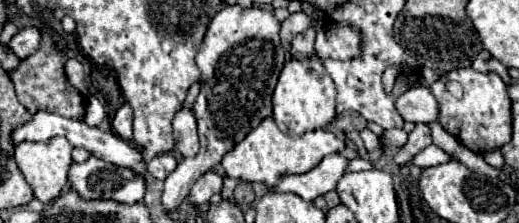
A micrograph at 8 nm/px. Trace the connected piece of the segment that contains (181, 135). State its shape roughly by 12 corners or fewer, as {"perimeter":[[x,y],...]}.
{"perimeter":[[181,107],[173,119],[177,149],[183,157],[199,151],[197,119]]}

